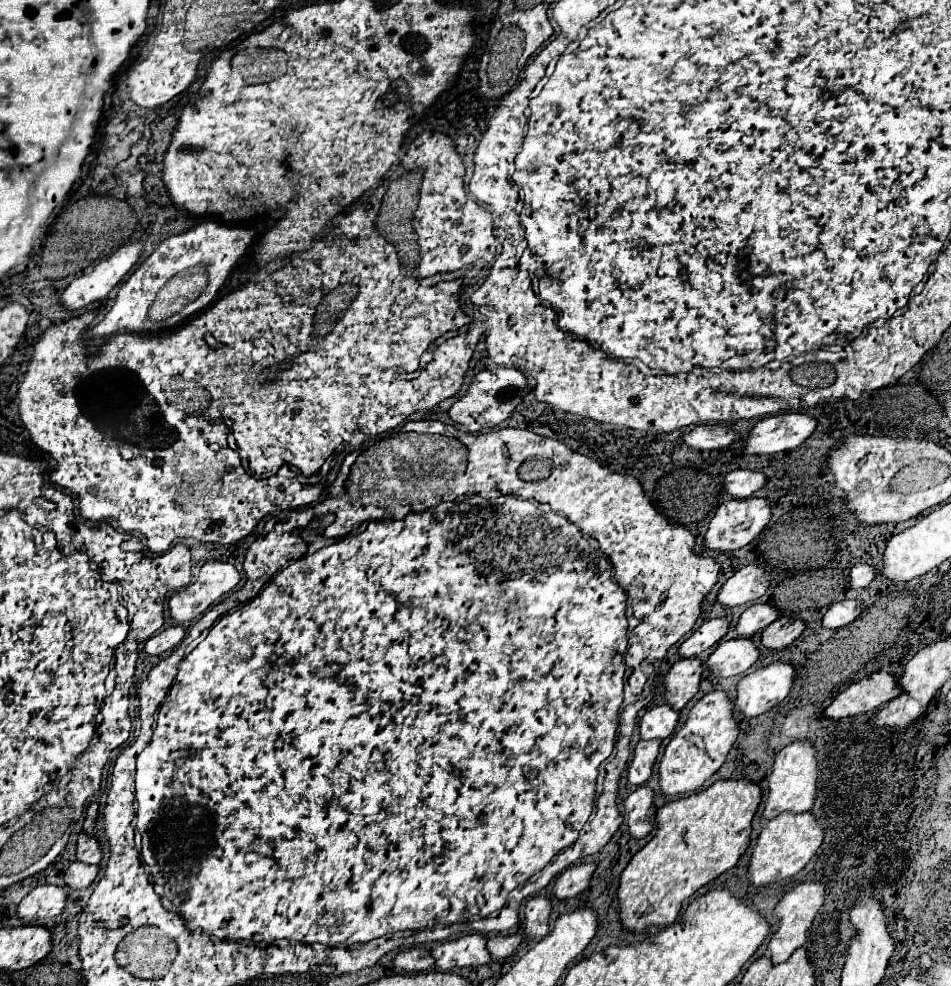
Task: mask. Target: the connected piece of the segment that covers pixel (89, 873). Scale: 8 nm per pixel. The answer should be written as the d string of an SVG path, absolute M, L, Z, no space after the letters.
M71 863L69 869L65 871L63 879L65 879L65 885L69 889L85 889L93 883L93 879L97 877L99 873L99 867L97 865L85 865L85 863Z

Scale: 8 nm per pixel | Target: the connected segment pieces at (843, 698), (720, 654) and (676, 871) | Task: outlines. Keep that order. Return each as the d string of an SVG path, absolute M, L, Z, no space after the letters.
M877 671L849 685L843 693L839 693L833 699L833 703L825 709L823 715L827 719L839 721L843 717L875 711L877 707L889 703L899 693L901 693L901 687L897 685L895 677L885 671Z
M749 639L721 641L707 659L713 677L733 677L745 673L759 659L759 649Z
M715 781L711 787L693 793L689 797L681 797L677 801L671 801L657 809L655 813L655 835L653 839L637 851L629 865L623 869L619 877L619 889L617 889L617 901L619 901L619 921L627 931L643 933L647 927L659 927L669 925L679 915L679 909L687 897L691 897L697 889L731 869L739 857L743 855L749 833L751 833L751 819L757 811L757 805L761 801L761 789L749 781Z

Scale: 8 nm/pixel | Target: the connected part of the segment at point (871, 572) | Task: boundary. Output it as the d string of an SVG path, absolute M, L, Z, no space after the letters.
M855 565L849 573L849 589L867 587L875 579L875 569L871 565Z

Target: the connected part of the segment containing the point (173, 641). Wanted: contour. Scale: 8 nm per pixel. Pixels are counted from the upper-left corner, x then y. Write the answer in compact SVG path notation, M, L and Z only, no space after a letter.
M183 625L169 627L169 629L165 629L165 631L155 633L151 639L147 639L147 641L143 643L143 651L145 651L147 655L157 655L157 657L161 657L161 655L165 655L167 651L175 649L175 647L181 643L183 637L185 637L185 627L183 627Z

